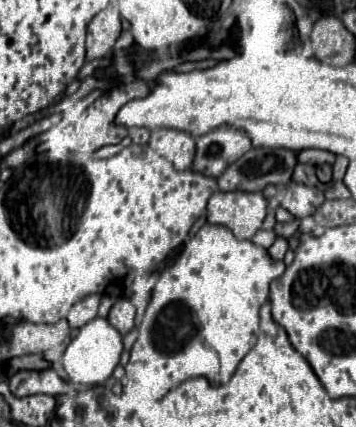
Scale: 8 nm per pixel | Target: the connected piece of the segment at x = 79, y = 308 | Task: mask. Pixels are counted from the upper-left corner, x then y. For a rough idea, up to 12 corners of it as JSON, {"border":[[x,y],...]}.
{"border":[[88,295],[68,313],[70,327],[80,329],[98,315],[100,295]]}

